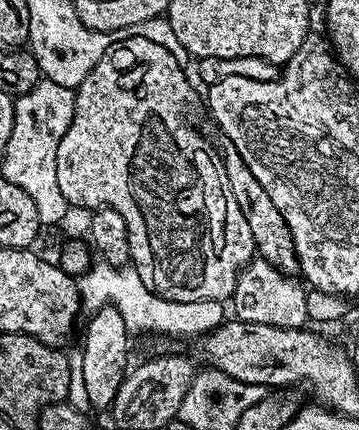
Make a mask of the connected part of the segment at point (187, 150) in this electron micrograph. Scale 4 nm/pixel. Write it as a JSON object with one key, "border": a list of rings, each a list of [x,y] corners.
{"border":[[[143,33],[112,42],[76,90],[73,121],[57,146],[58,184],[72,208],[112,207],[125,217],[131,234],[131,263],[152,293],[186,303],[230,300],[239,272],[256,254],[249,221],[233,198],[220,156],[207,148],[183,116],[191,99],[184,64],[173,61],[169,49],[139,34]]]}

